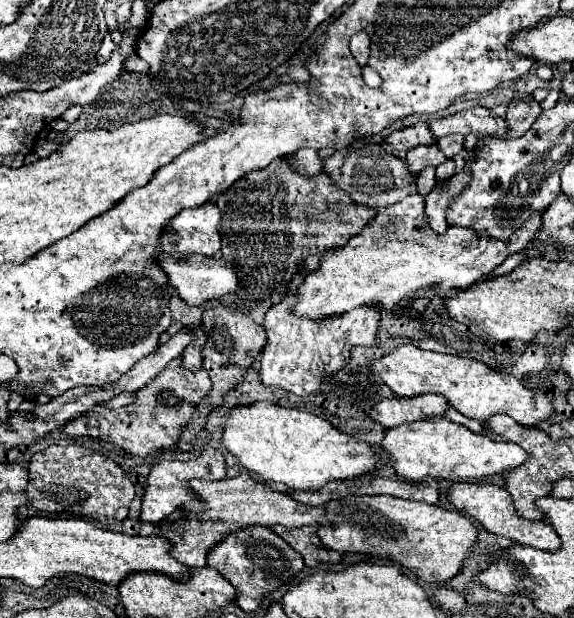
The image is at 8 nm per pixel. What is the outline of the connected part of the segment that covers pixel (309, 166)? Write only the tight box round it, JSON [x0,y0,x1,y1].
[290,149,322,175]

